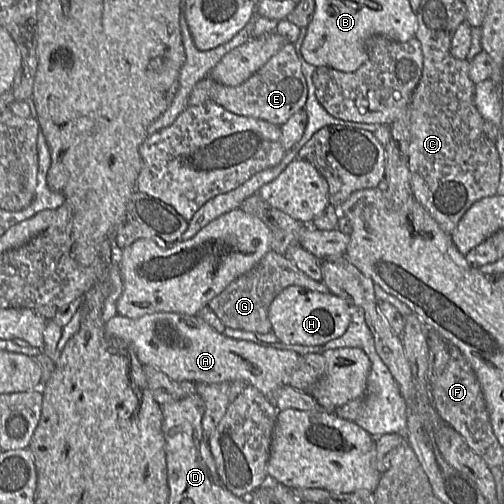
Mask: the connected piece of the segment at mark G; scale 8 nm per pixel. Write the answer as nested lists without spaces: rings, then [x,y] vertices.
[[[273,250],[267,252],[262,259],[247,273],[236,278],[221,293],[208,303],[225,327],[255,334],[268,333],[272,330],[268,318],[268,310],[275,297],[288,286],[300,286],[306,289],[329,293],[322,281],[315,281],[298,269],[289,259]]]

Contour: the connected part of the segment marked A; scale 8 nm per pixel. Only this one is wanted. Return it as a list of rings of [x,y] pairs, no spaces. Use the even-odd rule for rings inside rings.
[[[157,312],[131,319],[117,314],[105,324],[105,330],[110,338],[130,343],[143,366],[152,366],[174,381],[244,382],[271,400],[273,394],[287,384],[300,359],[300,355],[292,350],[227,337],[196,315]]]

